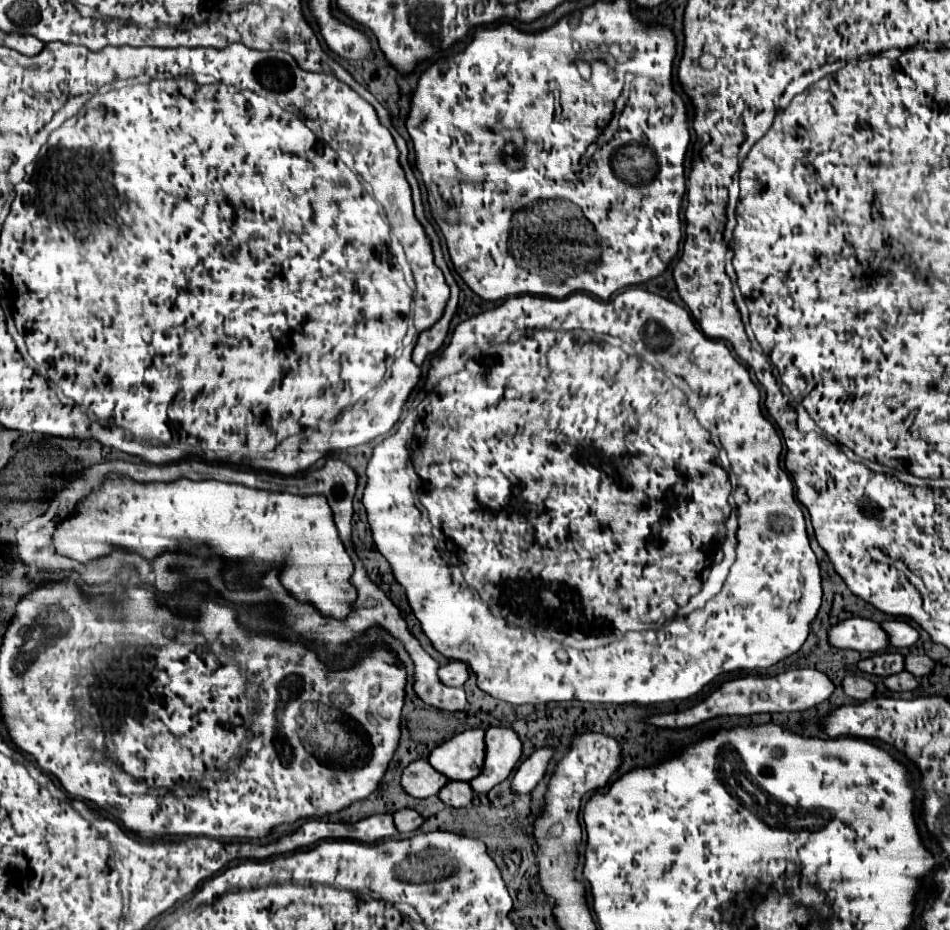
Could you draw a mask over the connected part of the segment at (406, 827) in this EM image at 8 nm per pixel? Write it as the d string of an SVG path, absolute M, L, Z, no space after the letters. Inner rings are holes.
M400 809L394 813L394 823L400 833L408 833L416 831L424 823L424 817L414 809Z

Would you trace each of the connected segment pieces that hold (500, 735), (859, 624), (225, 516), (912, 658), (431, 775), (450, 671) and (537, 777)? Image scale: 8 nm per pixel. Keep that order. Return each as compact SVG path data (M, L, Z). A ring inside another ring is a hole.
M490 727L486 731L486 759L484 759L484 769L482 769L482 773L476 779L470 781L472 789L476 793L488 793L494 785L502 783L512 773L512 769L516 767L520 755L522 755L522 741L520 741L518 733L512 727Z
M852 617L834 625L828 637L830 643L838 649L856 649L868 653L890 649L890 637L880 627L880 623L862 617Z
M108 475L106 485L100 491L92 493L80 507L78 513L68 517L54 535L54 545L58 553L68 555L80 563L86 563L98 555L108 555L110 545L120 545L134 549L146 559L154 559L166 549L178 549L182 543L200 545L210 543L216 555L226 561L246 561L252 563L252 583L242 581L244 587L254 587L254 575L266 569L268 563L286 563L280 579L284 587L298 599L308 601L324 615L334 615L336 619L346 617L352 601L356 599L354 587L350 587L352 575L352 559L346 553L336 525L332 521L332 511L322 495L300 497L292 493L274 493L250 489L236 483L220 483L220 481L174 481L174 483L134 483L130 479L122 479L116 475Z
M906 655L906 671L910 671L916 677L924 677L934 669L934 659L928 655Z
M428 759L412 761L402 773L402 787L412 797L430 797L438 795L440 789L448 783L448 777L430 767Z
M450 661L448 665L438 669L438 677L442 677L442 683L448 687L462 687L468 681L470 671L468 671L466 663Z
M540 747L536 749L516 771L514 779L512 779L512 785L514 785L514 791L518 795L526 795L530 793L546 775L546 769L548 769L548 763L550 759L554 757L554 749L552 747Z

